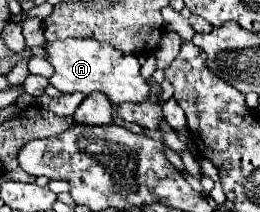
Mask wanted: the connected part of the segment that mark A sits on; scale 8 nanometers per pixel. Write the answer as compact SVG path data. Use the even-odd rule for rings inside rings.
M64 39L46 43L48 61L54 67L54 75L50 83L62 93L84 93L90 95L94 91L104 93L112 105L122 103L142 103L150 95L148 83L138 73L138 59L136 55L122 53L112 45L98 43L94 39Z

